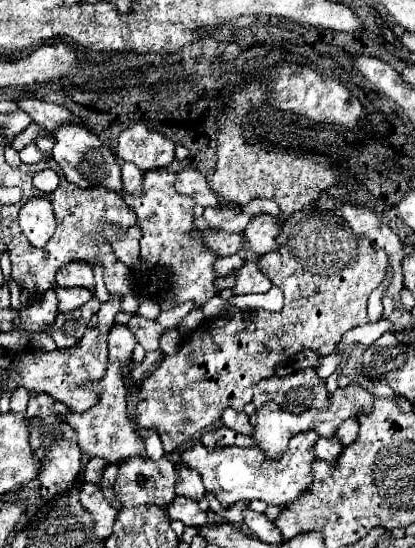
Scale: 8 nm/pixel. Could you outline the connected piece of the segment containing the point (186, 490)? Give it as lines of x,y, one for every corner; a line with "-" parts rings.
177,468
177,472
179,472
179,484
175,484
177,496
185,496
185,498
199,502
205,494
205,488
203,488
203,482
199,480
199,474
191,472
189,468

